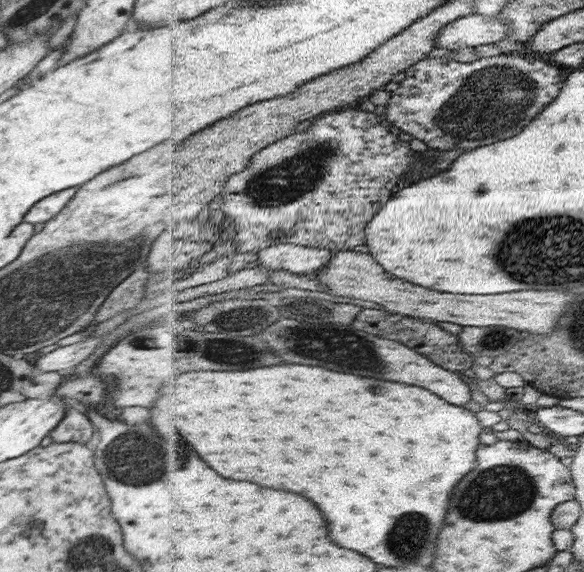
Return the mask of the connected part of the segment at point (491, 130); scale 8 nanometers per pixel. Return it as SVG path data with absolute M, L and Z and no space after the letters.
M525 51L502 53L494 58L481 58L472 62L456 60L452 55L426 57L405 72L405 80L392 92L385 117L402 131L412 134L432 148L474 150L484 144L496 144L520 134L561 96L566 81L560 69L557 64L538 60L535 54Z

